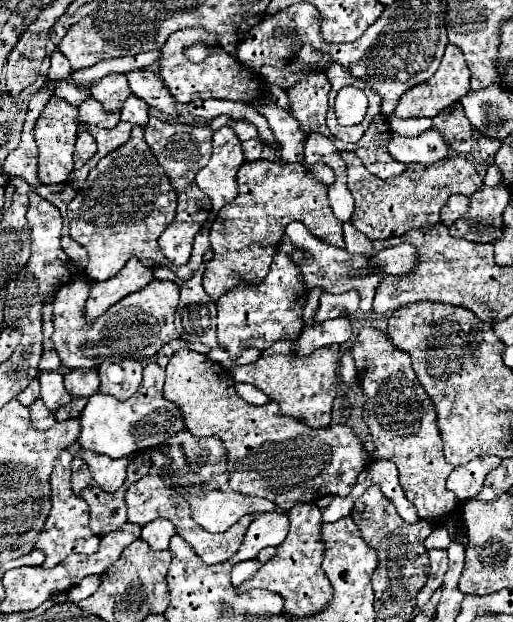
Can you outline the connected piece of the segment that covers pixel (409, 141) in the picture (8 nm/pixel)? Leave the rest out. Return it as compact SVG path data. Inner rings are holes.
M427 130L417 138L403 138L393 134L389 140L389 154L403 164L423 164L439 162L447 158L447 144L437 130Z

